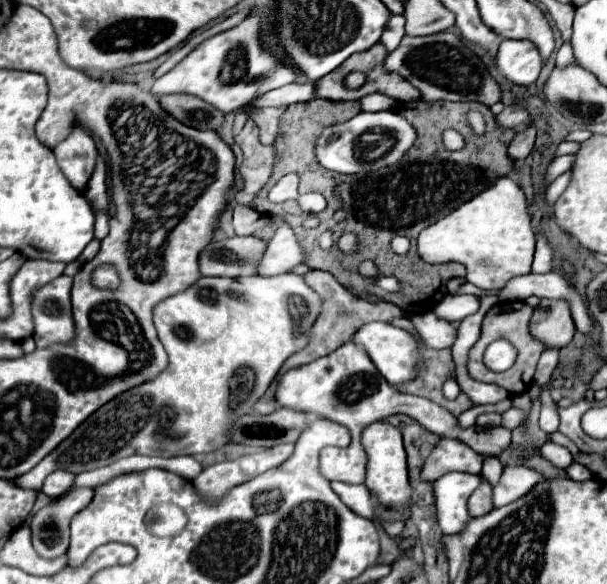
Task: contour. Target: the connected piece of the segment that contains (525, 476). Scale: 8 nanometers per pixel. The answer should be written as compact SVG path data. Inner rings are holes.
M507 465L501 473L499 483L493 487L493 503L499 507L509 505L517 497L523 497L541 479L543 479L541 473L535 473L523 465L519 465L519 467Z

